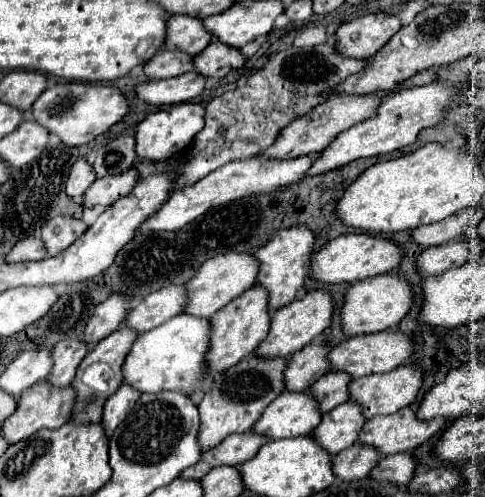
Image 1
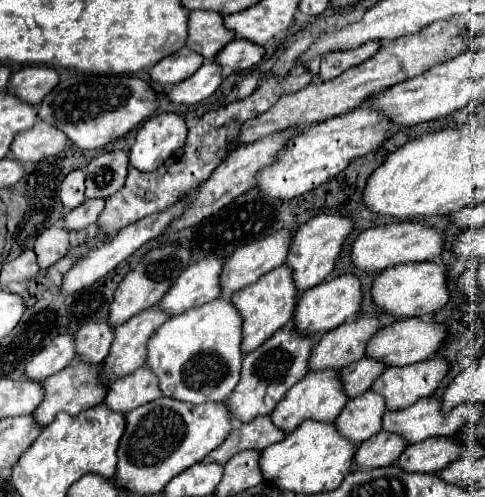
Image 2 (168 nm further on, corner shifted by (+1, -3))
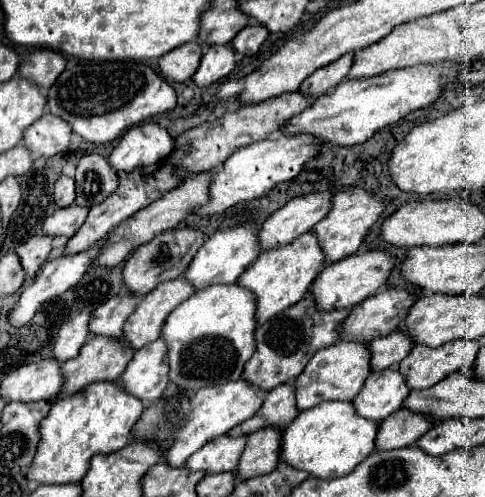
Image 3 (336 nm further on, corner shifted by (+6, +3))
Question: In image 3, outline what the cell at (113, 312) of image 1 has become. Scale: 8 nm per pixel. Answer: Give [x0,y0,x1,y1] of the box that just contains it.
[124,228,204,296]

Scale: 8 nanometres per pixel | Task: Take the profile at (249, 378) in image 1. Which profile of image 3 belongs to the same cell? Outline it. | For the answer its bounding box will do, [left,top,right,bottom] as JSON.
[244,296,348,390]

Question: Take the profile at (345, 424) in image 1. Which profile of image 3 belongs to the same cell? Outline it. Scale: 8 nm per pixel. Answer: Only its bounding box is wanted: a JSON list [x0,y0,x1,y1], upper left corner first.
[352,368,410,422]

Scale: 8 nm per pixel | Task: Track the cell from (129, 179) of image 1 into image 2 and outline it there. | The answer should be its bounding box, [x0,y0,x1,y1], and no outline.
[63,200,105,230]

